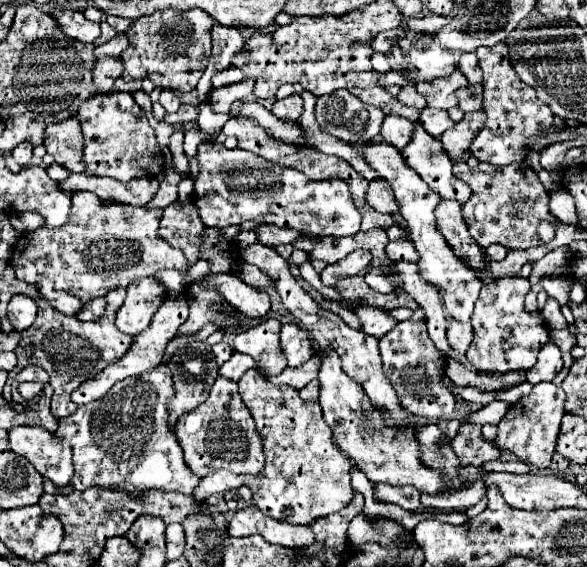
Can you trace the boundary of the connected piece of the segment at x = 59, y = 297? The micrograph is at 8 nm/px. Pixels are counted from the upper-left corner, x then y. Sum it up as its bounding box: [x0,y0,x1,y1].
[37,282,83,316]

